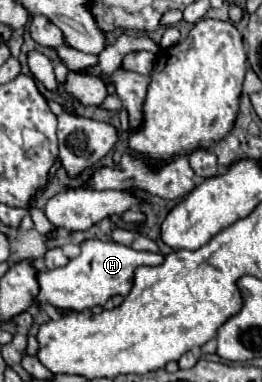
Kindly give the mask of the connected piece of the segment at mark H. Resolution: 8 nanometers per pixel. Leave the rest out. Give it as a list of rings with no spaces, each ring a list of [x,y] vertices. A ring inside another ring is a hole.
[[[88,239],[80,243],[80,255],[70,259],[66,267],[36,271],[36,281],[40,285],[36,303],[50,303],[56,309],[70,309],[70,311],[84,311],[92,309],[94,305],[104,305],[112,295],[126,295],[130,291],[136,267],[160,265],[162,261],[164,257],[160,253],[134,251],[114,241]]]

